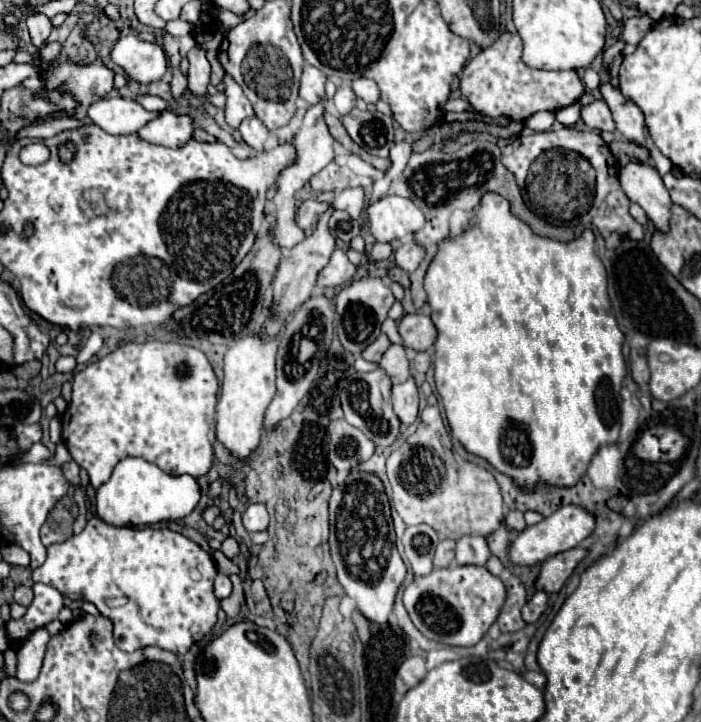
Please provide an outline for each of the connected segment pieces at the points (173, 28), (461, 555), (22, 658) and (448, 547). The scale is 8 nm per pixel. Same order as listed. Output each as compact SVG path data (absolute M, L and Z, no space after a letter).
M177 19L167 22L164 29L173 36L186 36L194 32L195 26Z
M461 536L457 540L457 564L481 564L485 566L491 550L483 536Z
M37 628L21 642L17 650L17 678L19 680L29 682L39 676L47 640L49 640L47 628Z
M449 538L441 540L433 556L433 566L443 568L443 566L449 566L453 560L455 560L455 540L449 540Z

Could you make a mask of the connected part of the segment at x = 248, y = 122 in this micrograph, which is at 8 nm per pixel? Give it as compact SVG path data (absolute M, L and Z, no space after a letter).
M251 116L251 118L245 118L239 126L239 132L243 136L243 140L255 148L255 150L263 150L265 142L267 142L267 136L269 136L269 130L265 128L265 124L257 118L257 116Z

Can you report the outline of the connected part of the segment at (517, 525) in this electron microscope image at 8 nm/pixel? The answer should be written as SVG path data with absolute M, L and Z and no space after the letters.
M507 510L505 514L505 524L515 528L515 530L523 530L525 528L525 520L523 520L523 514L519 510Z

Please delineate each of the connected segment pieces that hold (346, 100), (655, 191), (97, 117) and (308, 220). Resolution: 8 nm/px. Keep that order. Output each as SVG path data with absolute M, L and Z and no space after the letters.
M347 84L339 86L337 92L335 92L335 98L333 98L333 102L335 102L339 114L349 112L349 110L355 106L355 98L357 98L357 96L355 96L355 92L353 92L351 86L347 86Z
M633 160L625 168L621 168L619 182L629 200L637 202L653 220L653 224L665 232L671 216L671 198L657 168Z
M105 96L89 106L87 116L93 124L101 126L109 134L137 134L141 126L145 126L155 112L147 112L139 102L127 100L123 96Z
M305 200L297 210L297 224L303 230L313 228L313 224L317 222L317 214L325 212L325 208L327 208L327 204L321 204L317 200Z

